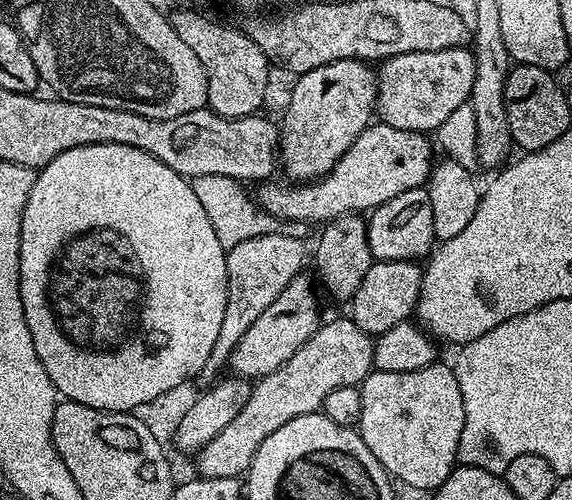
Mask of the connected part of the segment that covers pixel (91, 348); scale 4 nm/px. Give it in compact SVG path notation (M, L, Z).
M84 145L63 151L51 163L47 163L33 178L31 195L23 207L21 238L19 239L19 279L23 315L27 319L27 331L31 331L31 343L35 343L35 355L47 371L51 383L64 400L74 401L92 409L106 409L109 413L127 413L139 403L148 403L165 391L198 376L222 326L227 306L228 279L225 254L219 243L215 227L209 225L206 213L193 199L193 186L175 171L161 166L159 159L122 145Z

